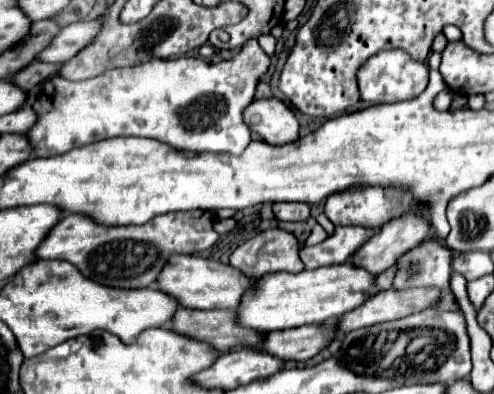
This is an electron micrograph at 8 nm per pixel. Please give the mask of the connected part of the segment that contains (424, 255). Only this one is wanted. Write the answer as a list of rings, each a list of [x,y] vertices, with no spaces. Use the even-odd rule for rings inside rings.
[[[431,239],[429,243],[421,243],[413,251],[409,251],[405,257],[397,261],[399,271],[395,275],[393,287],[403,291],[411,287],[441,287],[443,299],[435,309],[439,311],[451,311],[459,309],[451,289],[449,289],[449,275],[451,275],[451,255],[453,251],[443,247],[437,239]]]

